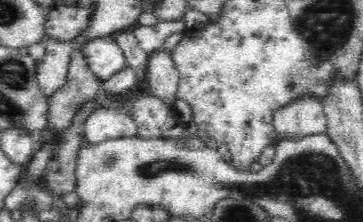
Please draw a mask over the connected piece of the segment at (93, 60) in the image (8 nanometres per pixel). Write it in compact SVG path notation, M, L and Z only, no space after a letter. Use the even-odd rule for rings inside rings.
M109 37L89 41L83 52L89 71L101 82L107 81L115 73L127 68L122 49Z

